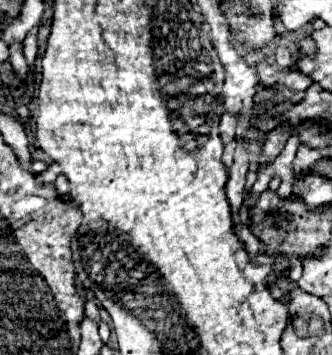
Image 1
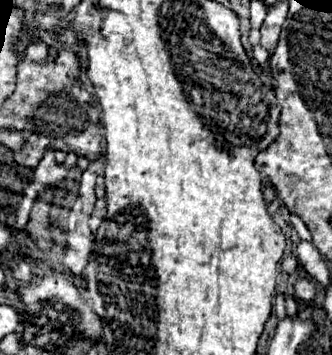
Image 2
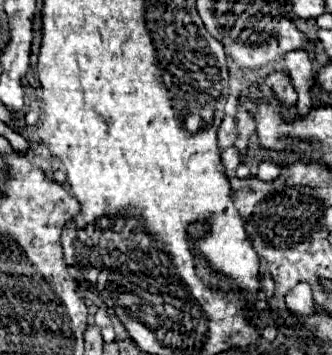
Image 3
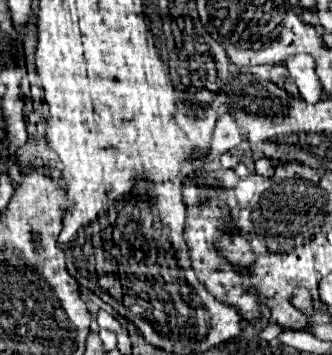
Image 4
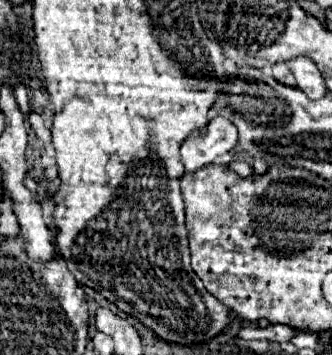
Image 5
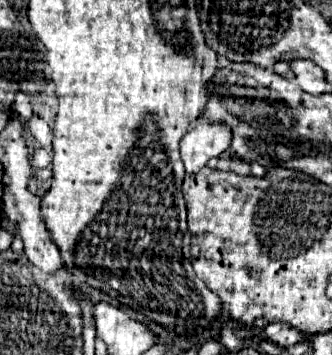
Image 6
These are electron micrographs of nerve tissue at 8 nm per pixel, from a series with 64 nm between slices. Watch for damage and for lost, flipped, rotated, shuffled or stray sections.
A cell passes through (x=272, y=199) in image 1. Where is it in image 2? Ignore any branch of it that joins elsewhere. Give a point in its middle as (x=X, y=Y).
(x=52, y=112)

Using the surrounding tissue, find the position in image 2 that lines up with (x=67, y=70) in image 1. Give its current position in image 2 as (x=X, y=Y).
(x=243, y=301)

